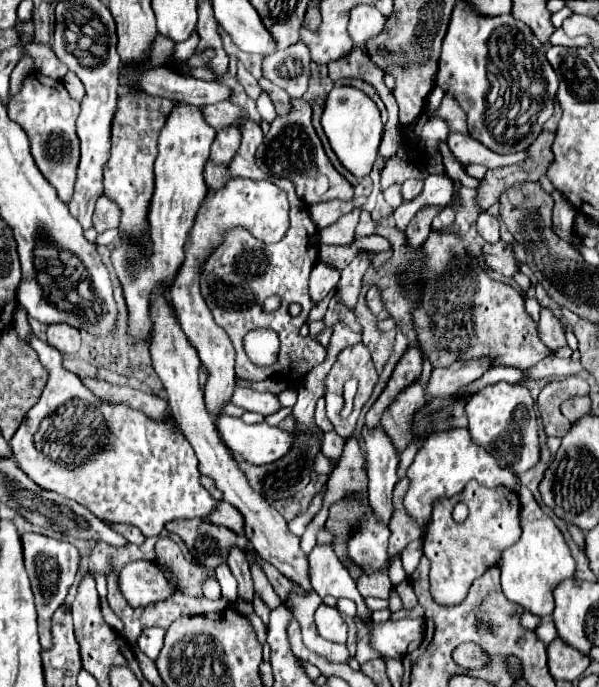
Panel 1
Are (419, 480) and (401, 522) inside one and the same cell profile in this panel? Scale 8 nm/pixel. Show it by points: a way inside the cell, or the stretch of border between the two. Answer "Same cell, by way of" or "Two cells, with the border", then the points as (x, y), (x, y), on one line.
Two cells, with the border (405, 475), (410, 478), (410, 486), (403, 502), (407, 512), (415, 518), (422, 531)

